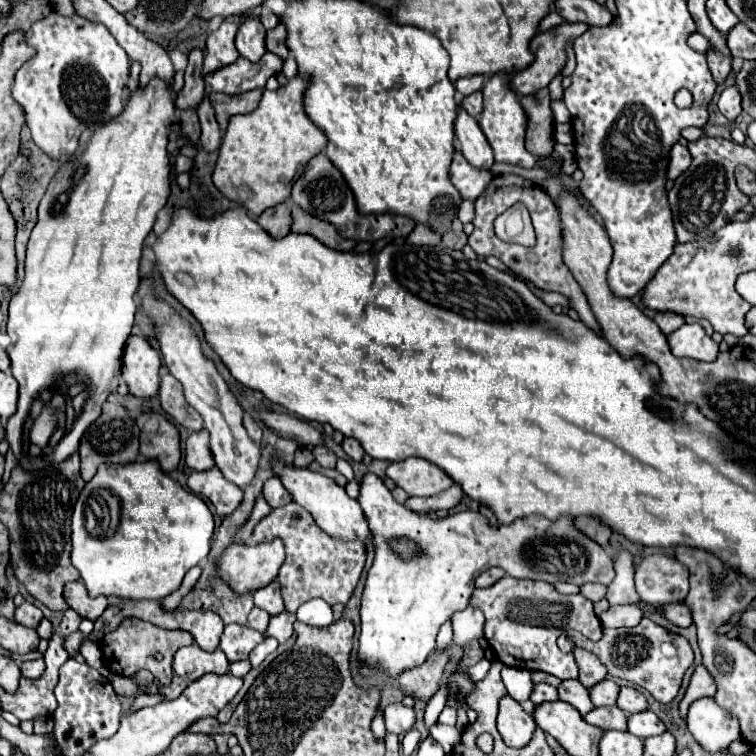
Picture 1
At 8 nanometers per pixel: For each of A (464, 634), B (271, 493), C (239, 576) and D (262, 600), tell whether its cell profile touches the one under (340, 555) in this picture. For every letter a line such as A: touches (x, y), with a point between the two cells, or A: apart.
A: apart
B: touches (283, 505)
C: touches (283, 545)
D: touches (281, 594)

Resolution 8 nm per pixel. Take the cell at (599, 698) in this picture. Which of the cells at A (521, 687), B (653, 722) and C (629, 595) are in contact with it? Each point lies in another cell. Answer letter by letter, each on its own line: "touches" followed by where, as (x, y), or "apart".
A: apart
B: apart
C: apart

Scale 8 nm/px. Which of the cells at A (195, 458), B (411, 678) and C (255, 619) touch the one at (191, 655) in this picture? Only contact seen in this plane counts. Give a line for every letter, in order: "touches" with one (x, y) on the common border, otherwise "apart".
A: apart
B: apart
C: apart

